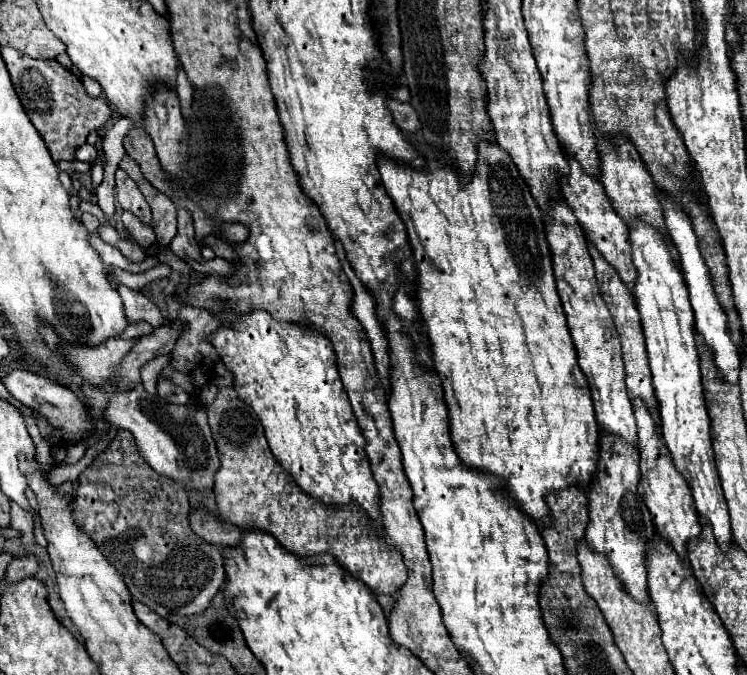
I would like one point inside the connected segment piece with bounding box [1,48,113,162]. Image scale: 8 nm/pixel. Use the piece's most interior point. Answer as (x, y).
(53, 97)

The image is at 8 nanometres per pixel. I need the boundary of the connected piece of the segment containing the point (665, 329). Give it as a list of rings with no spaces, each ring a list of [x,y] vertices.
[[[639,222],[631,228],[629,240],[633,248],[633,262],[639,272],[639,280],[635,284],[635,298],[639,314],[643,318],[641,322],[645,330],[653,388],[659,400],[663,440],[673,456],[675,466],[691,486],[697,512],[711,522],[717,544],[723,546],[723,550],[727,550],[731,546],[729,510],[725,504],[711,448],[711,420],[707,414],[701,386],[699,354],[693,330],[695,318],[693,308],[689,304],[689,290],[677,264],[671,260],[667,240],[655,228]]]

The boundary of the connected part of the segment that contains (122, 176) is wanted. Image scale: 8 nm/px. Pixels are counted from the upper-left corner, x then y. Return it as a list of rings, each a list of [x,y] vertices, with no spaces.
[[[123,170],[115,172],[115,190],[117,190],[117,200],[119,200],[123,210],[133,212],[145,224],[151,224],[149,204],[145,202],[145,198],[139,192],[137,184],[131,178],[127,178],[127,174]]]

